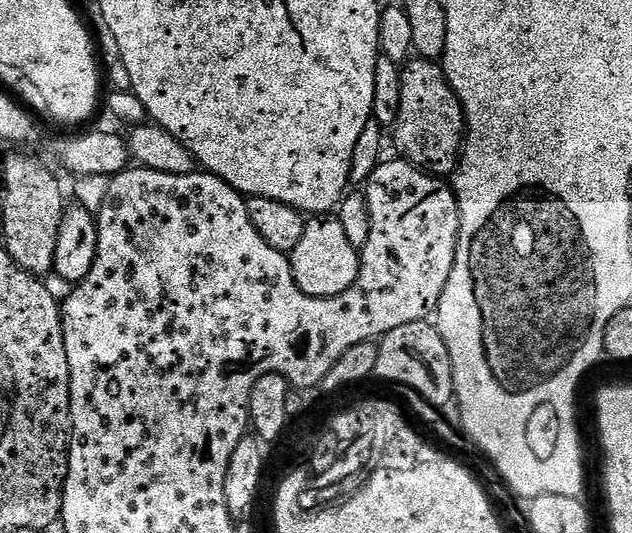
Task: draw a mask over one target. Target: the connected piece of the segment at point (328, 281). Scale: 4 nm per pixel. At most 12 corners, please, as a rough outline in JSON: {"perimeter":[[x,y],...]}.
{"perimeter":[[332,214],[308,220],[290,253],[307,296],[342,294],[360,253]]}

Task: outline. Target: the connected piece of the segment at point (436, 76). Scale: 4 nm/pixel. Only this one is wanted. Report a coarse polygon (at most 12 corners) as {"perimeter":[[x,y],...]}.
{"perimeter":[[434,60],[400,77],[397,153],[433,174],[455,173],[464,106]]}

